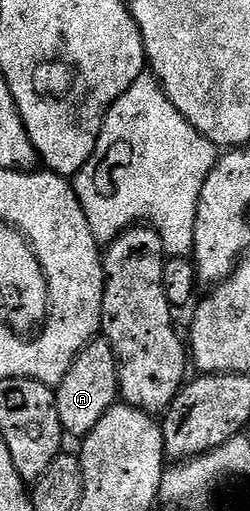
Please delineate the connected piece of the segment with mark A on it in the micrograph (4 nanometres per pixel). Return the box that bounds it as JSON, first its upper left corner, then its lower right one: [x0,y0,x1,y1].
[54,338,119,438]

